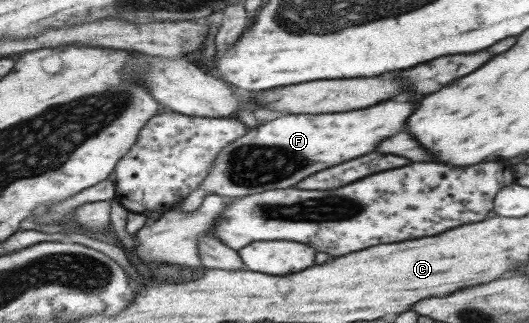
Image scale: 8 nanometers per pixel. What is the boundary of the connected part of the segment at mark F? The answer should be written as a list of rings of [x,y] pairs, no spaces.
[[[380,102],[366,110],[350,110],[340,114],[292,114],[272,120],[264,126],[249,129],[246,136],[226,146],[217,156],[213,172],[203,185],[183,202],[186,212],[203,206],[206,195],[219,194],[240,199],[278,188],[290,188],[318,170],[372,152],[380,140],[404,132],[406,118],[412,114],[410,102]]]

